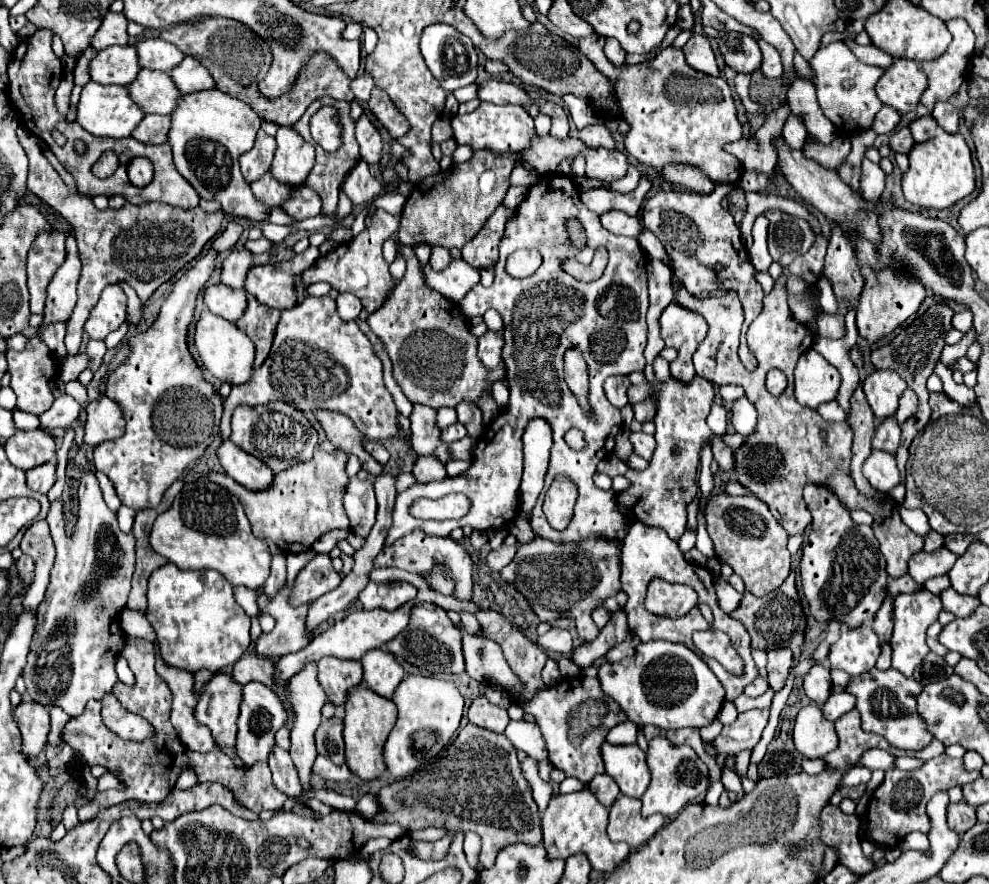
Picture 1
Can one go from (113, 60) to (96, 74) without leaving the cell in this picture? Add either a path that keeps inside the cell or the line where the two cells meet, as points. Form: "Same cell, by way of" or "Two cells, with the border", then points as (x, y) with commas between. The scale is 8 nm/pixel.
Same cell, by way of (109, 67)

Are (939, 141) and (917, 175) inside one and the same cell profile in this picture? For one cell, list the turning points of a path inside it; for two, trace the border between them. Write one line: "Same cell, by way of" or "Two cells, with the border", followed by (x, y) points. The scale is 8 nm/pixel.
Same cell, by way of (937, 154), (919, 179)

